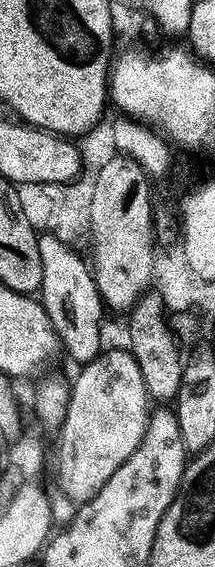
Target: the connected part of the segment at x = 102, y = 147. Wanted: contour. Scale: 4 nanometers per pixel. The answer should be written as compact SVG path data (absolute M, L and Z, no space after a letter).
M101 120L91 130L82 135L77 142L83 159L83 171L74 183L35 182L21 183L17 186L22 213L37 233L56 235L60 241L69 245L79 244L89 234L90 206L95 190L96 178L109 160L119 154L115 144L114 122Z

